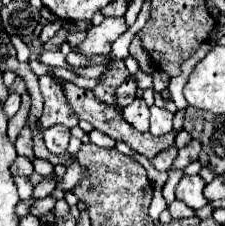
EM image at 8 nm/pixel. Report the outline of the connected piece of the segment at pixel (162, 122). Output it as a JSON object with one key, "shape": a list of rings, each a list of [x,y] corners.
{"shape":[[[150,107],[150,133],[152,135],[164,135],[172,131],[172,113],[164,107]]]}

